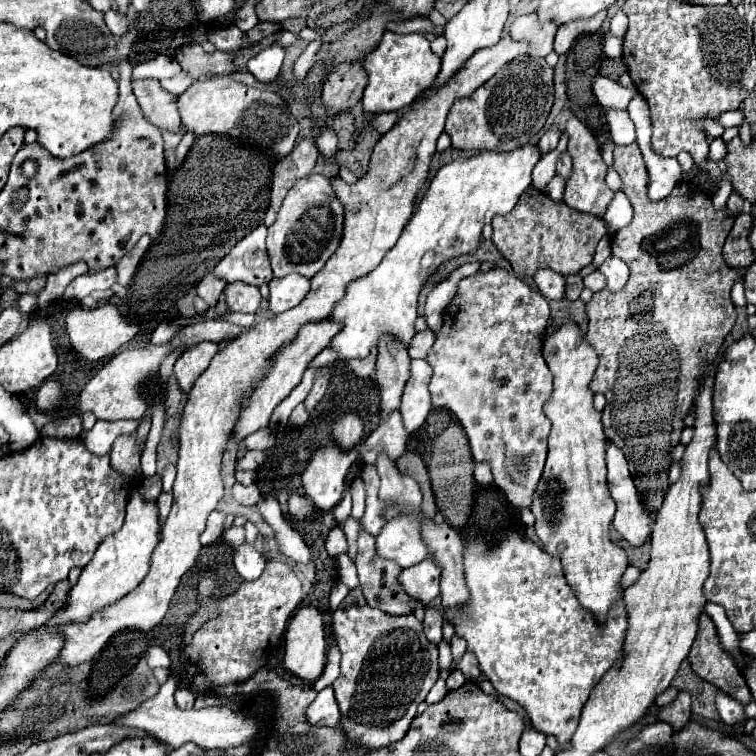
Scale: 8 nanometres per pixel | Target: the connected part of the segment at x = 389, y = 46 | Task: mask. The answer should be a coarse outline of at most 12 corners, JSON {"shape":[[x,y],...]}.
{"shape":[[384,32],[362,68],[366,114],[400,112],[436,78],[424,34]]}

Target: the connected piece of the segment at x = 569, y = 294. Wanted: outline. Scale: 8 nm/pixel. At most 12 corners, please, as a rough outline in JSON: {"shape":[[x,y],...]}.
{"shape":[[568,276],[566,298],[578,300],[582,292],[582,278]]}

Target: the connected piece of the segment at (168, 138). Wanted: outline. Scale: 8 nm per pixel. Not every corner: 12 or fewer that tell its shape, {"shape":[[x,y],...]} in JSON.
{"shape":[[184,128],[176,134],[164,134],[164,156],[178,146],[184,136]]}

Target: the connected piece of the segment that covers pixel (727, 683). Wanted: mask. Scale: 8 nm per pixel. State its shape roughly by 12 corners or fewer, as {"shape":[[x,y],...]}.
{"shape":[[698,618],[688,662],[702,680],[742,704],[744,676],[718,644],[714,622]]}

